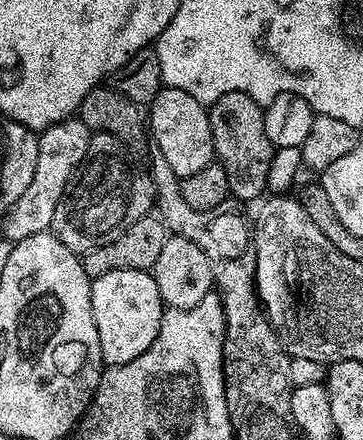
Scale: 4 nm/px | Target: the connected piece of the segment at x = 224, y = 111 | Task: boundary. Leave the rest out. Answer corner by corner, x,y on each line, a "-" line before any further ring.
241,91
221,95
221,99
209,107
215,155
218,164
225,167
225,175
229,175
229,191
234,200
258,202
268,192
267,176
273,147
269,135
265,135
263,111
264,106

